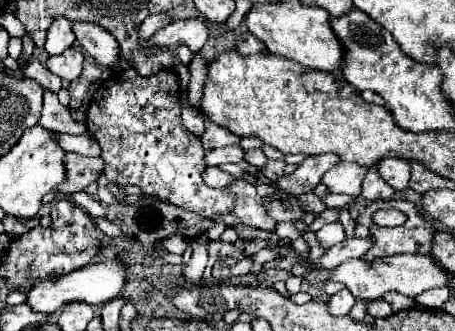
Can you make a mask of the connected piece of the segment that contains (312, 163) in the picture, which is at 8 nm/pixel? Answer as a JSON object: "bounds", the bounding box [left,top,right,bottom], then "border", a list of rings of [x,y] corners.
{"bounds":[277,154,340,198],"border":[[[334,154],[308,156],[292,176],[281,178],[277,182],[278,190],[294,198],[304,192],[312,192],[320,184],[322,176],[338,162],[340,158],[334,158]]]}

